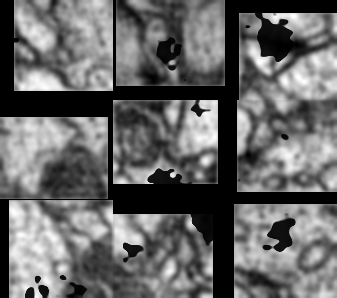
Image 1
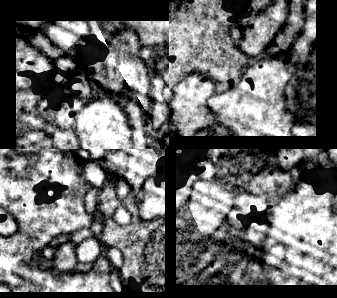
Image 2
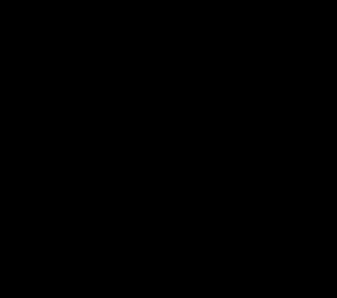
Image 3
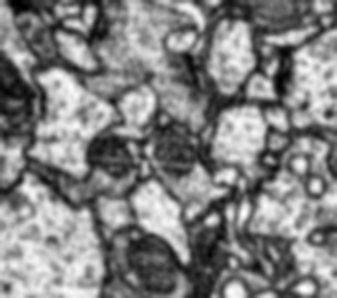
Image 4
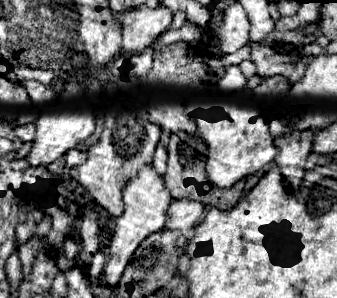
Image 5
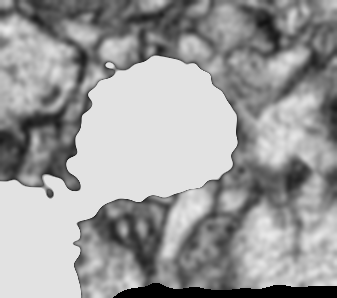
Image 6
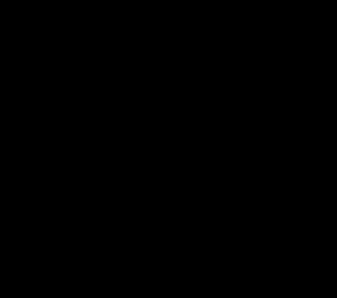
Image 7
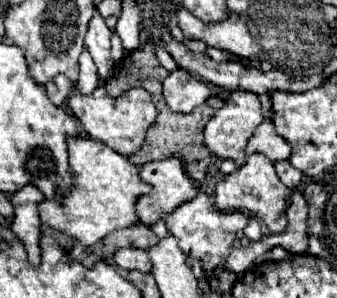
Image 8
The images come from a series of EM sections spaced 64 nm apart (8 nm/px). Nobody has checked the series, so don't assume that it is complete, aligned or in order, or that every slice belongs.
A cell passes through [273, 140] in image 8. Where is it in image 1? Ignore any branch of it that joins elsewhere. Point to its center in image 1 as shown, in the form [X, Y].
[252, 99]

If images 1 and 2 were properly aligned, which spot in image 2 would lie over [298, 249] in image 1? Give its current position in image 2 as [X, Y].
[16, 213]

